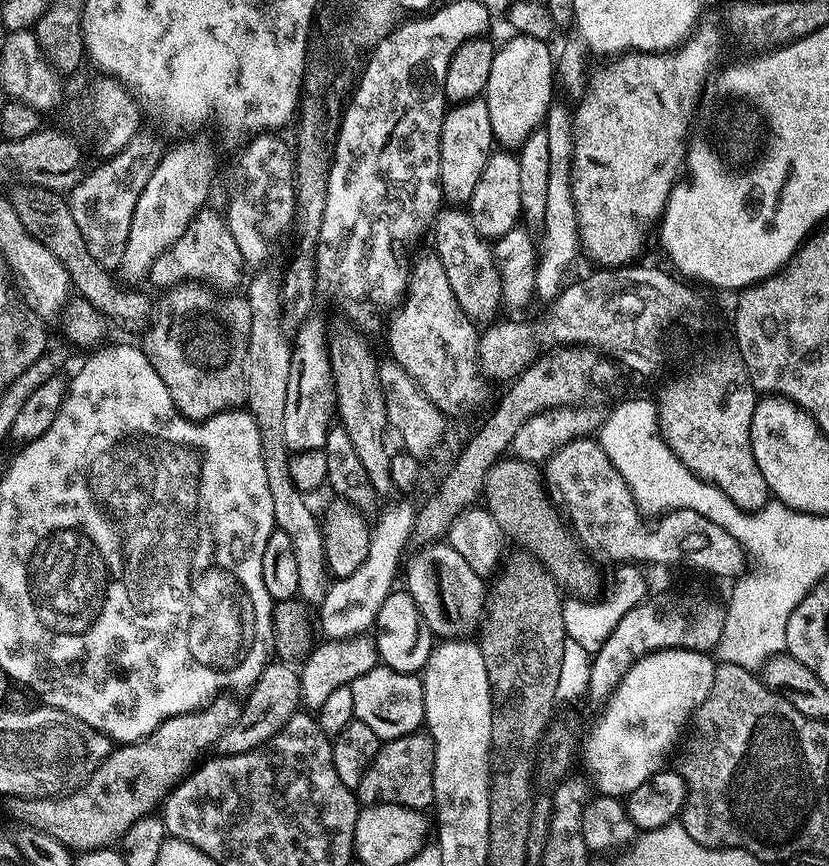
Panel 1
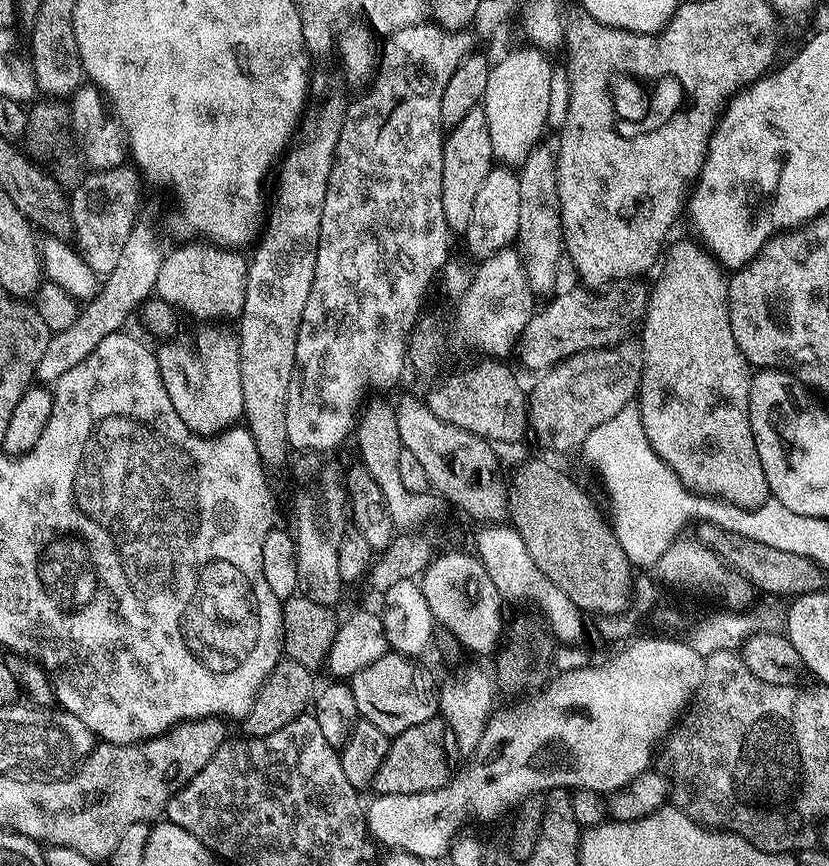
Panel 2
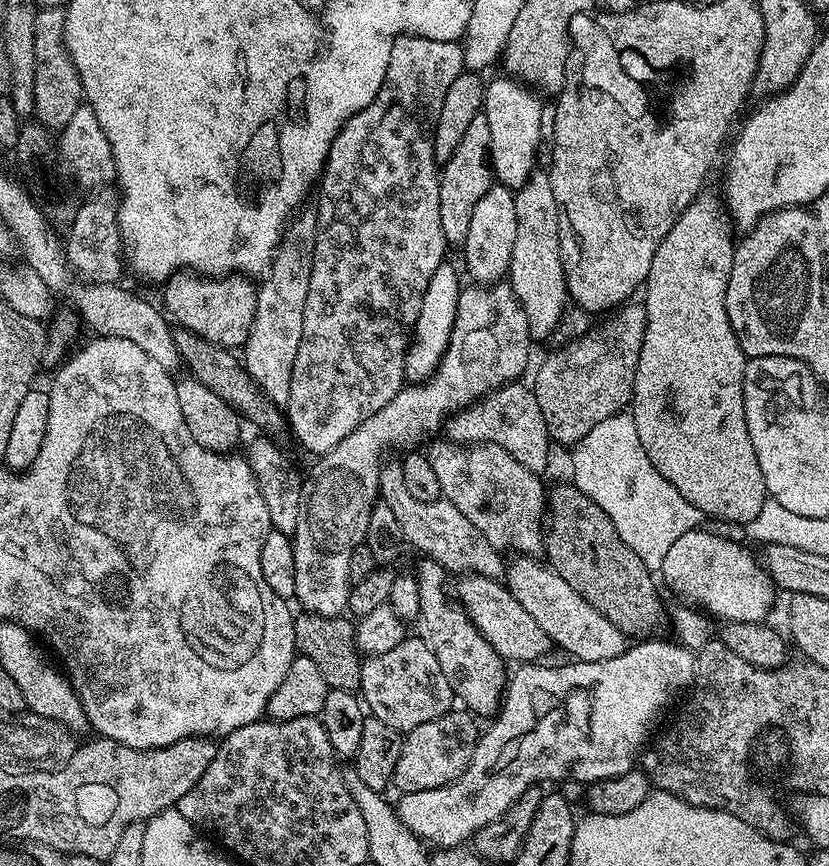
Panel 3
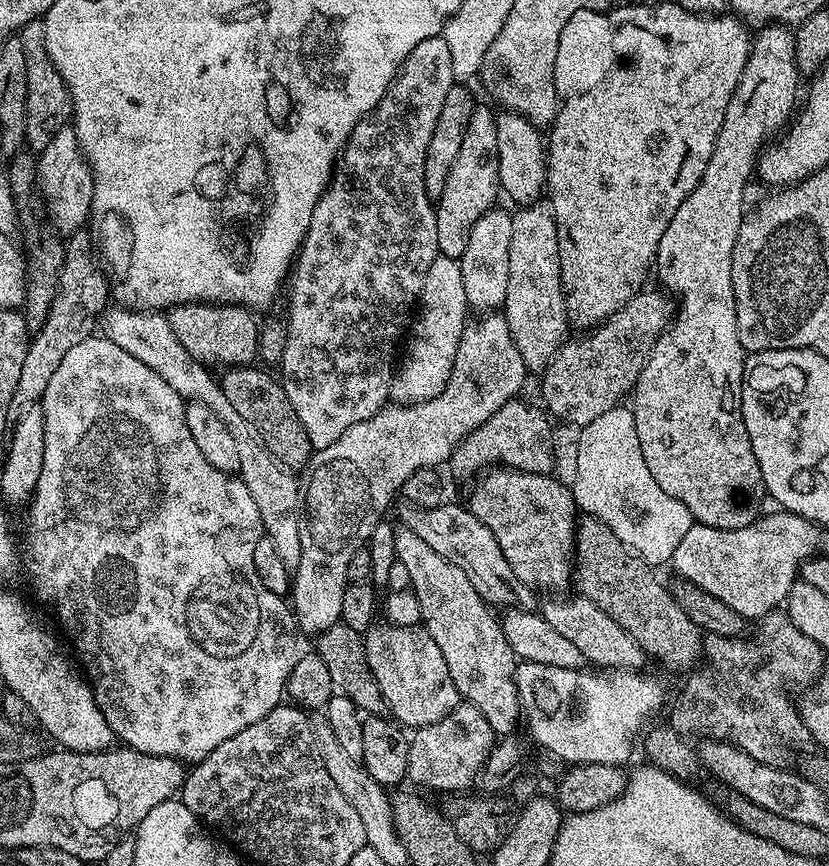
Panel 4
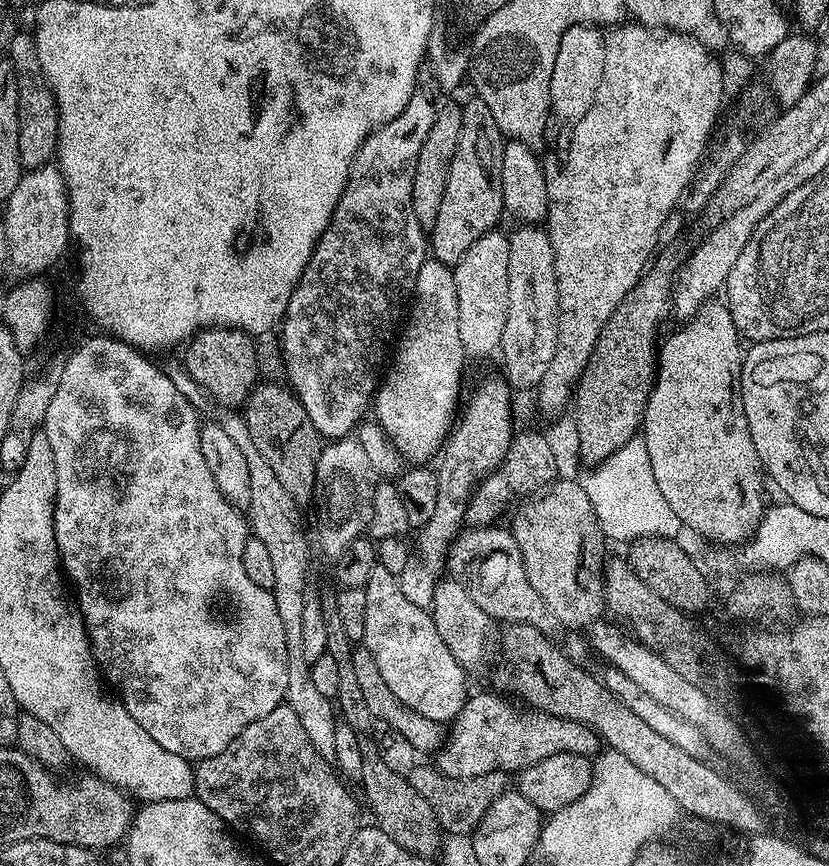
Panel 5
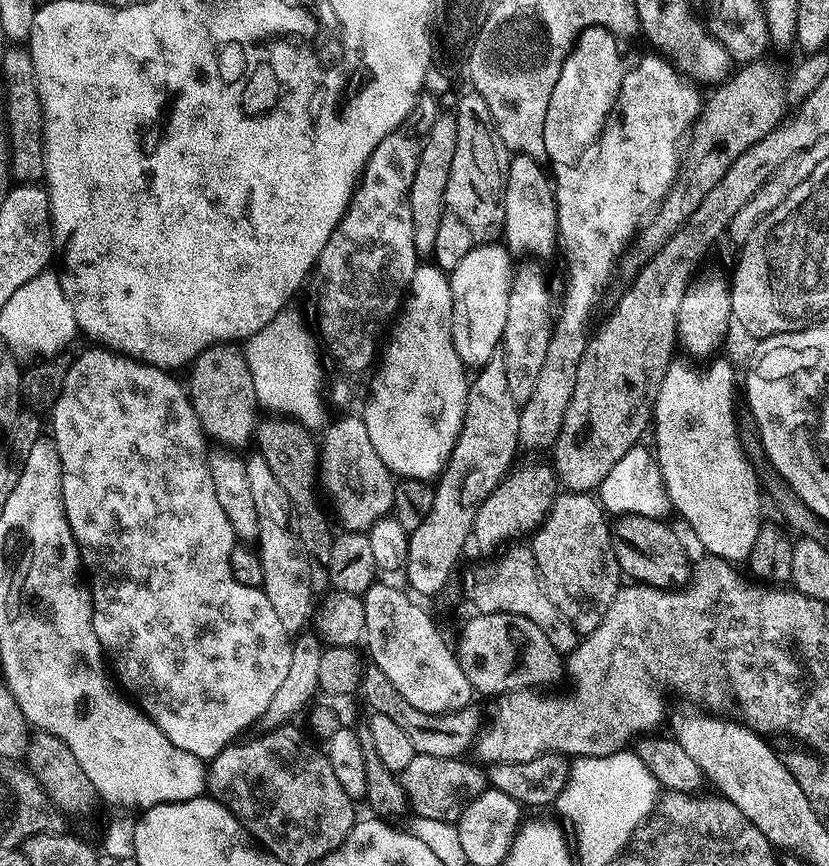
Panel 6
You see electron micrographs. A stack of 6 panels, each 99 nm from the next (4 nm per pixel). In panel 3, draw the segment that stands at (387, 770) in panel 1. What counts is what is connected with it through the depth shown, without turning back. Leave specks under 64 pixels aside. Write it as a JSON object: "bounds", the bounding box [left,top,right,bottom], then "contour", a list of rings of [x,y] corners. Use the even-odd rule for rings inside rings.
{"bounds":[392,710,478,793],"contour":[[[453,710],[430,722],[422,722],[422,726],[411,728],[402,739],[402,750],[398,754],[398,764],[394,766],[392,784],[400,787],[401,793],[434,790],[453,784],[466,770],[472,750],[476,747],[478,727],[475,722],[467,711]]]}

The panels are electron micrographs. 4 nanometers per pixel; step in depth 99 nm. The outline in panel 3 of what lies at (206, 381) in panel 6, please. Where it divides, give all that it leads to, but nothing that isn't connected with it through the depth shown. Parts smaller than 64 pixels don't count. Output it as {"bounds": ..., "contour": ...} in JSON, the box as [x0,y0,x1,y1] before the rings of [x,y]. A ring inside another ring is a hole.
{"bounds":[163,270,257,350],"contour":[[[177,270],[163,281],[165,313],[177,325],[193,331],[206,342],[227,350],[243,349],[254,322],[257,285],[243,274],[206,276],[191,270]]]}

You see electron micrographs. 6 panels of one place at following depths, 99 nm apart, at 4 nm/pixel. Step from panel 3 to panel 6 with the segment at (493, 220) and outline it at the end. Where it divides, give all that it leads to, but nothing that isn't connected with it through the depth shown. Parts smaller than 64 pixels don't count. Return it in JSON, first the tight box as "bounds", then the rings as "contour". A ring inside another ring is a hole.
{"bounds":[448,242,514,370],"contour":[[[500,242],[483,244],[474,250],[470,250],[470,254],[466,254],[466,258],[462,258],[462,262],[458,262],[456,269],[450,273],[448,281],[452,295],[454,350],[458,350],[458,358],[462,358],[465,369],[479,370],[483,368],[486,362],[490,362],[492,356],[497,355],[506,330],[506,310],[510,306],[513,275],[514,257],[507,247]]]}

